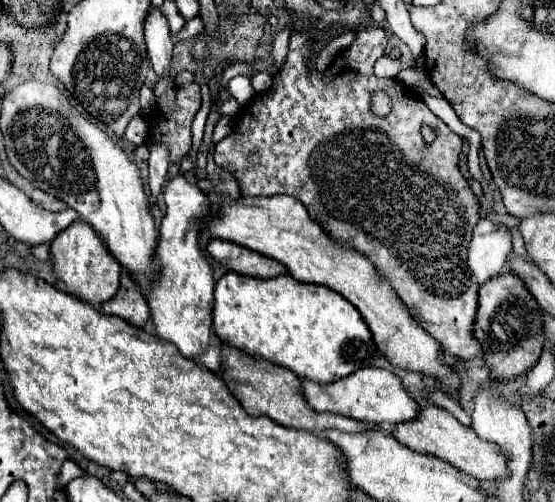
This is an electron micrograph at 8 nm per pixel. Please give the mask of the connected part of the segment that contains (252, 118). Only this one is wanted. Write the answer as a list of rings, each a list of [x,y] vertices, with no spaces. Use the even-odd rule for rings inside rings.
[[[332,24],[326,32],[338,36],[346,30],[356,34],[354,42],[340,50],[324,72],[308,68],[312,42],[318,42],[316,34],[294,32],[290,36],[286,64],[274,76],[270,90],[256,94],[248,104],[240,106],[232,118],[232,132],[216,144],[214,162],[234,174],[244,198],[276,194],[298,198],[300,186],[304,186],[304,206],[310,216],[324,226],[334,240],[354,246],[374,262],[408,310],[412,310],[418,324],[442,344],[444,354],[474,360],[484,354],[480,342],[474,338],[480,286],[474,274],[468,278],[466,260],[472,230],[480,220],[480,204],[460,170],[462,138],[434,116],[412,88],[406,88],[396,78],[374,76],[374,62],[386,54],[388,44],[382,28]],[[376,90],[384,90],[392,98],[392,112],[386,118],[378,118],[370,112],[370,96]],[[422,124],[436,130],[438,136],[432,144],[422,140]]]

